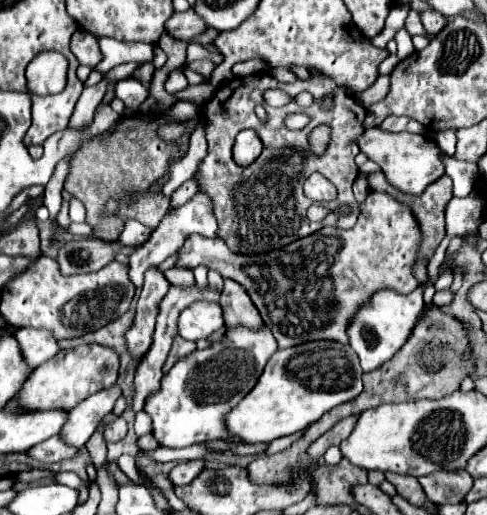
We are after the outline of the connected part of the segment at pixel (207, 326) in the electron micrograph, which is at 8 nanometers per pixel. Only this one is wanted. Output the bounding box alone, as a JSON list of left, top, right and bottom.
[178,302,224,342]

